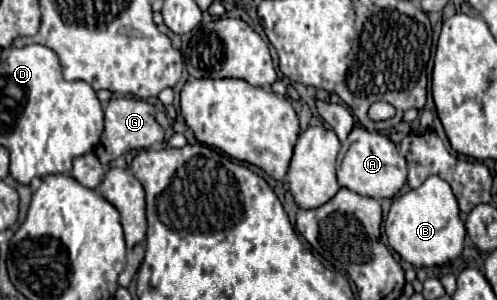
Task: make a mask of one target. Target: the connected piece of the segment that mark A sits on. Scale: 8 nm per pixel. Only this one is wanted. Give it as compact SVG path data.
M353 128L341 146L343 156L337 164L337 180L343 188L349 188L361 196L375 200L393 198L399 194L401 186L407 182L407 162L397 152L397 146L379 132L369 132L365 128Z

